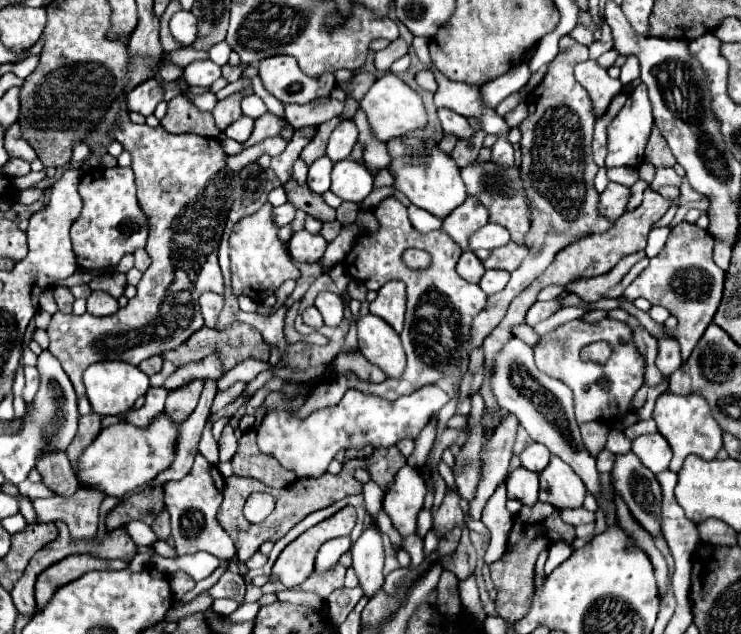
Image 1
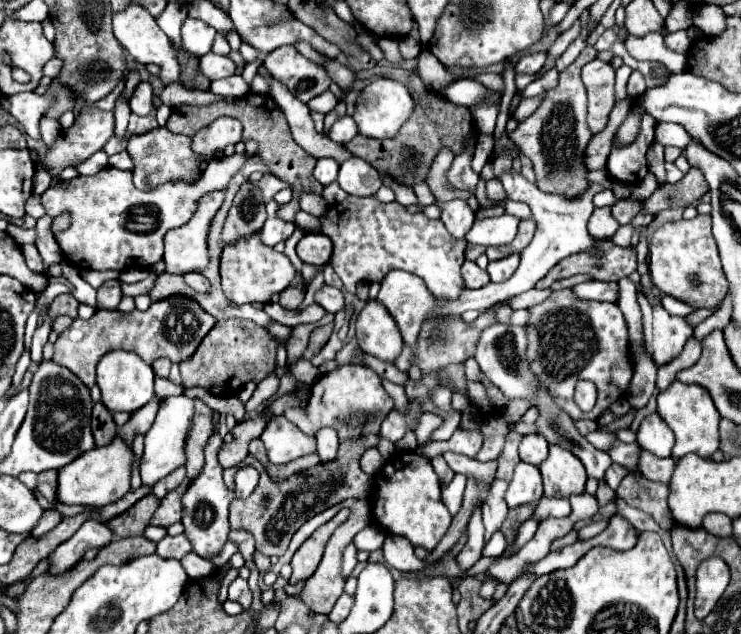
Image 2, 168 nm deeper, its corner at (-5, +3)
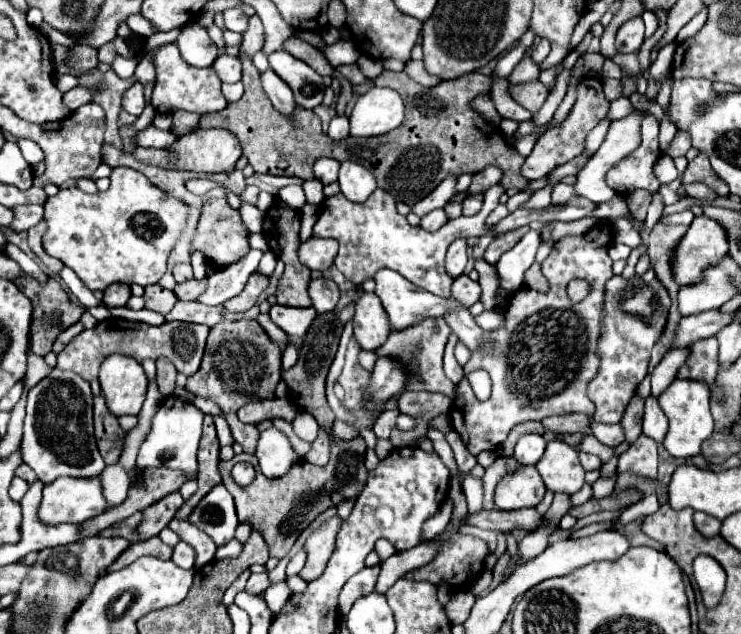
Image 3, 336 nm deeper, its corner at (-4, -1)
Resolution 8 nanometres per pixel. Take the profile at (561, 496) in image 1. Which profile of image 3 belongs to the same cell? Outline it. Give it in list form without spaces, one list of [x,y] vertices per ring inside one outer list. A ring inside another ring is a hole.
[[[549,441],[545,455],[535,465],[543,483],[553,493],[575,493],[583,487],[585,469],[579,463],[579,451],[563,441]]]

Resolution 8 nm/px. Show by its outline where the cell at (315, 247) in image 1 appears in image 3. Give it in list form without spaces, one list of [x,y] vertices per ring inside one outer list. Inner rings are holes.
[[[309,237],[305,243],[299,245],[299,261],[313,271],[325,271],[333,265],[333,259],[339,251],[339,243],[335,239],[321,239]]]

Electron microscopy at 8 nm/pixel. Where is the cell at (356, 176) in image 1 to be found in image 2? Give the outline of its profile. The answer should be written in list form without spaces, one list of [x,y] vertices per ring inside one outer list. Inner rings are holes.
[[[360,157],[348,159],[340,165],[340,173],[338,173],[338,185],[348,193],[348,195],[358,195],[358,197],[368,197],[374,195],[382,181],[378,171],[366,163]]]

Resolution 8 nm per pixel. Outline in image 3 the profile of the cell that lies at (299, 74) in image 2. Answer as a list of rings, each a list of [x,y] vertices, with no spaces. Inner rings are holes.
[[[275,51],[269,55],[271,69],[291,87],[295,103],[305,109],[315,109],[323,101],[323,79],[307,63],[295,59],[285,51]]]

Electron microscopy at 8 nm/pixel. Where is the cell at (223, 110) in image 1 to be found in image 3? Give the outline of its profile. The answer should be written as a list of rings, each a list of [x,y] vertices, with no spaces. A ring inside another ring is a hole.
[[[197,129],[185,137],[179,137],[171,147],[167,149],[143,149],[137,147],[133,151],[133,157],[145,165],[157,165],[165,169],[177,169],[177,171],[193,171],[193,173],[231,173],[235,171],[235,163],[241,157],[241,145],[237,137],[225,129]]]

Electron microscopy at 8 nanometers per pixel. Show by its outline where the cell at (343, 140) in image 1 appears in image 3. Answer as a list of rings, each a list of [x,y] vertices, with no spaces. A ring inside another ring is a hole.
[[[335,115],[335,117],[331,119],[331,123],[329,123],[327,135],[329,135],[331,139],[335,139],[335,141],[349,137],[349,119],[347,119],[345,115]]]

